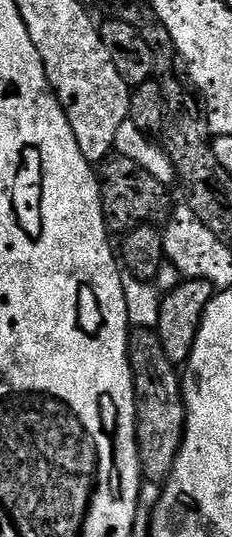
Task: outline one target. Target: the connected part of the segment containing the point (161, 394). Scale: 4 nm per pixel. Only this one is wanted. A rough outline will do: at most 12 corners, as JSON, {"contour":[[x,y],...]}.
{"contour":[[132,330],[141,475],[159,485],[183,444],[181,375],[154,330]]}

